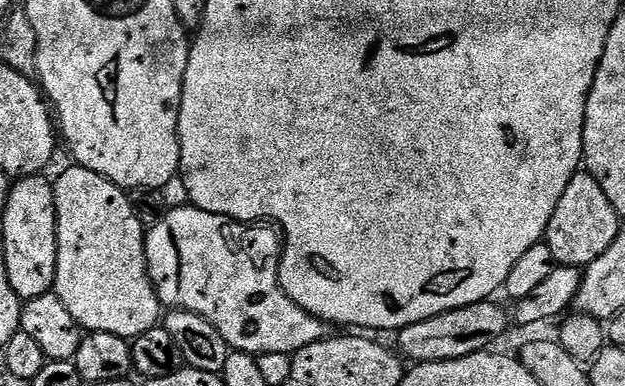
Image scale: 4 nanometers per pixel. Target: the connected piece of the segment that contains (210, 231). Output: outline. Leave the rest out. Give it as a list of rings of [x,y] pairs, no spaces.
[[[192,206],[170,208],[157,225],[145,234],[149,277],[157,287],[157,296],[166,309],[186,308],[207,318],[235,352],[254,358],[263,354],[296,354],[315,342],[326,339],[326,321],[299,306],[281,285],[280,258],[283,242],[274,227],[249,228],[230,216],[216,216]]]

